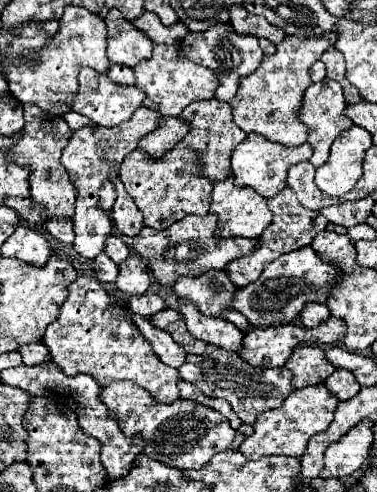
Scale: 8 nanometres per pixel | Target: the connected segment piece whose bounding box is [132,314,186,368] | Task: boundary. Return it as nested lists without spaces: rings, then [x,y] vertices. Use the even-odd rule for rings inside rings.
[[[132,314],[132,320],[134,320],[136,326],[140,328],[142,336],[152,344],[156,356],[158,356],[164,364],[168,364],[168,366],[172,366],[172,368],[180,368],[180,366],[184,364],[184,360],[186,360],[186,350],[184,350],[182,346],[178,346],[168,332],[156,330],[156,328],[150,324],[148,318],[142,318],[142,316],[138,316],[138,314]]]

